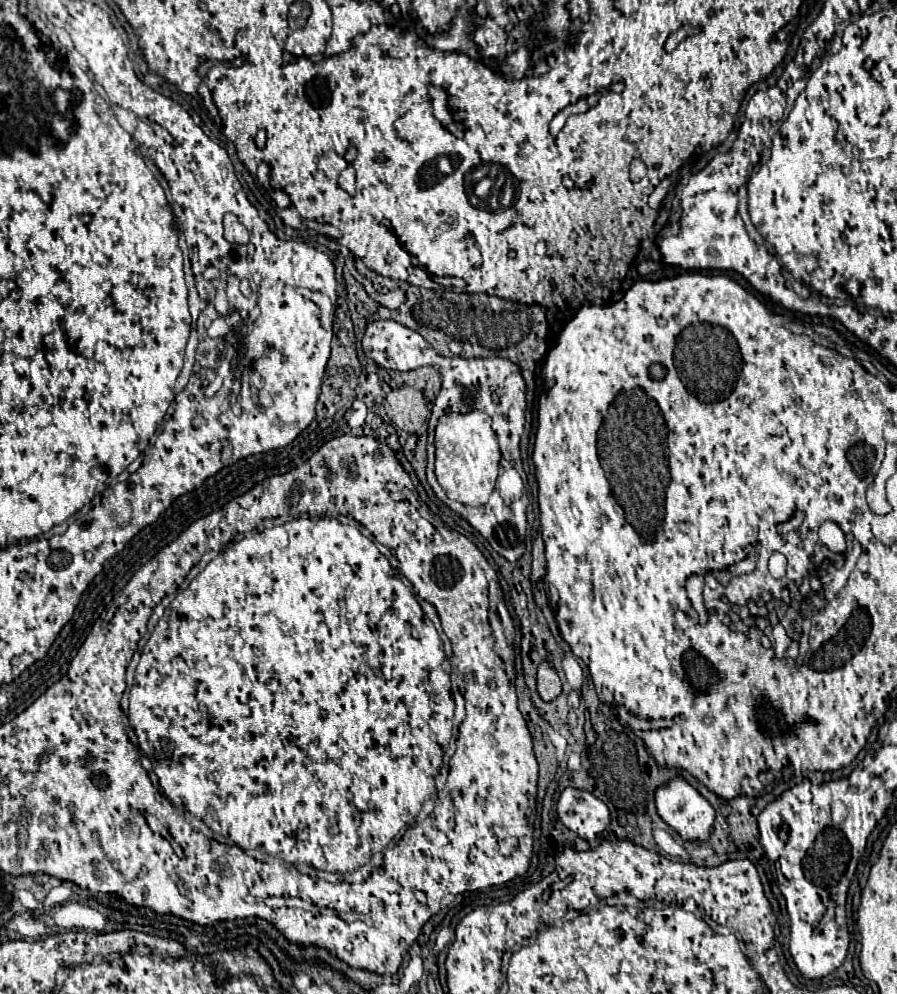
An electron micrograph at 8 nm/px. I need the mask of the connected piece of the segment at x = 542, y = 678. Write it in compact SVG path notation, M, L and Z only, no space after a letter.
M544 661L538 665L538 695L542 697L542 701L554 701L560 693L562 693L562 683L556 675L556 671Z

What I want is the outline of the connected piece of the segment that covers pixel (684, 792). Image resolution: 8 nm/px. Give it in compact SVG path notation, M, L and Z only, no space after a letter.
M684 779L656 789L656 809L684 841L708 841L714 831L714 809Z

